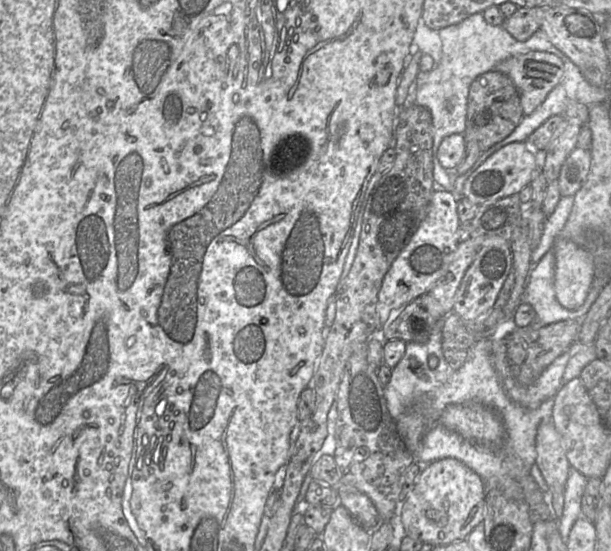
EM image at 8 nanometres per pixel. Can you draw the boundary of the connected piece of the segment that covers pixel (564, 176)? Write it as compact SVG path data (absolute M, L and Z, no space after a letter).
M576 147L564 161L558 177L562 196L574 196L585 184L591 168L591 153Z

